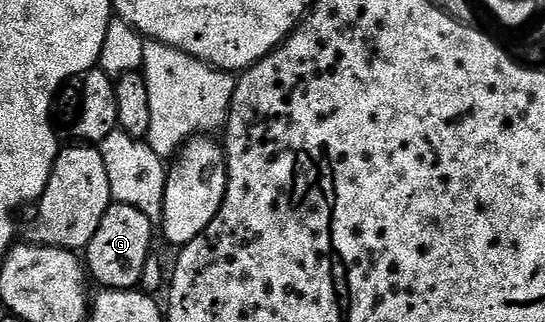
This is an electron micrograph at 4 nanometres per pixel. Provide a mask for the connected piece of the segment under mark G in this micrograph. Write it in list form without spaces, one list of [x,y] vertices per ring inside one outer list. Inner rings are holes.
[[[111,204],[86,249],[86,268],[91,279],[93,276],[101,289],[135,289],[142,278],[143,267],[154,252],[152,230],[154,224],[142,211],[130,205]]]

